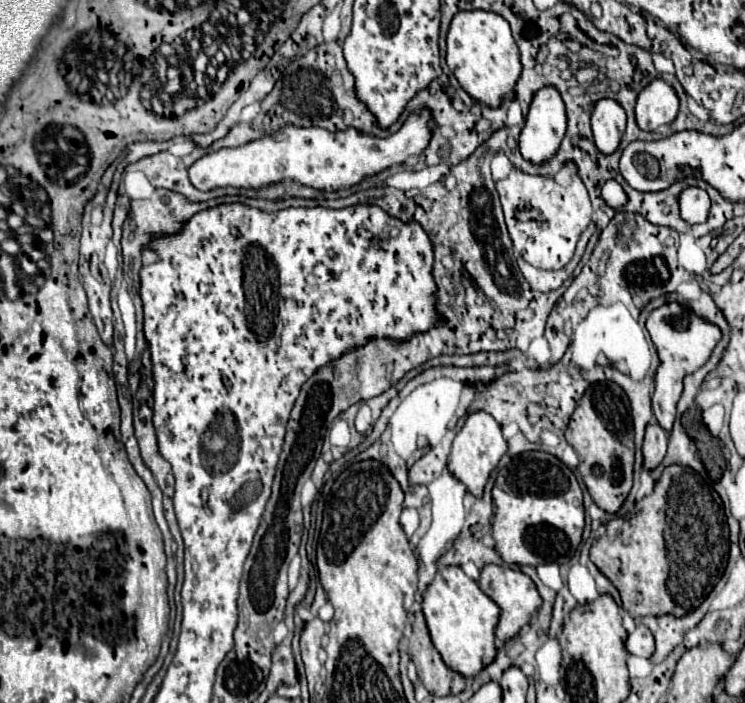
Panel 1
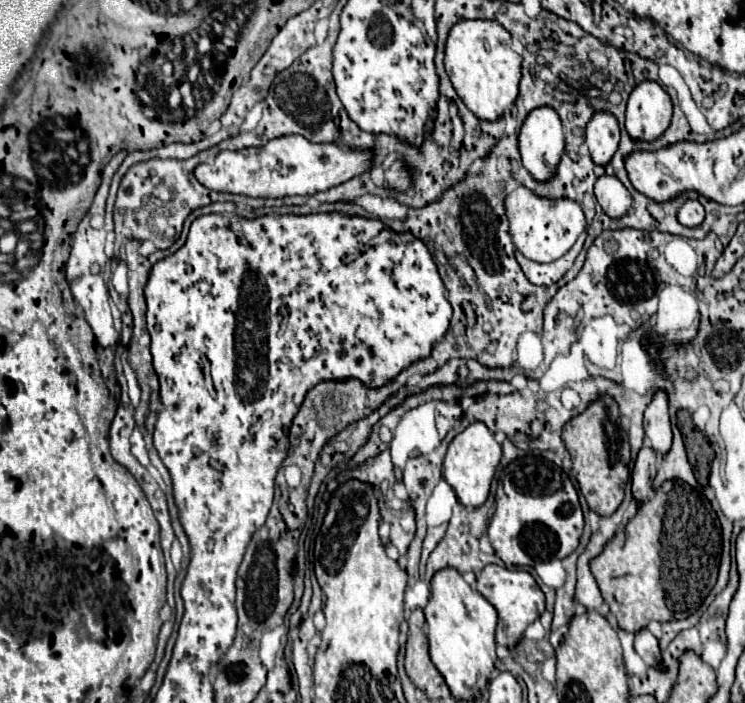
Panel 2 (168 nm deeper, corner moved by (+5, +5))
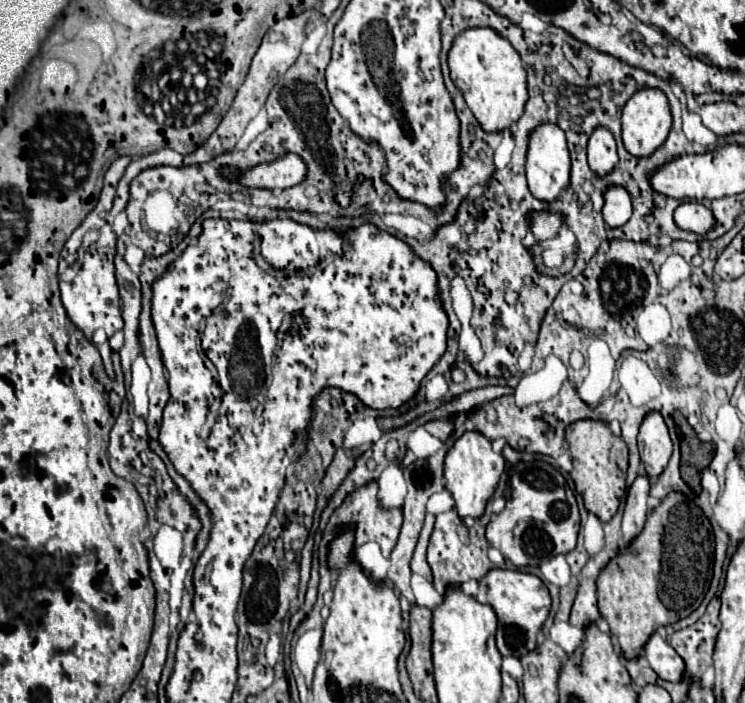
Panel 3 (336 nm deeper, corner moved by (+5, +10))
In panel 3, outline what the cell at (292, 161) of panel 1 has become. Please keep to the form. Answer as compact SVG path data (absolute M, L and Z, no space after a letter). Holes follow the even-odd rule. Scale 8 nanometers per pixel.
M287 154L287 156L277 158L275 162L257 164L255 168L245 170L241 174L237 174L231 168L225 168L223 174L231 180L239 180L245 186L283 190L283 188L291 188L299 184L307 174L307 166L297 154Z

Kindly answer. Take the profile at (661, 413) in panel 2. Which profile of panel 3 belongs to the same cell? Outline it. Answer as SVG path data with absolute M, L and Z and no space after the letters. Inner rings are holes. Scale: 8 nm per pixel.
M651 412L639 430L639 454L641 454L641 462L645 466L645 474L653 480L657 476L661 476L661 472L665 470L669 458L671 458L671 438L667 432L667 426L661 418L661 414Z

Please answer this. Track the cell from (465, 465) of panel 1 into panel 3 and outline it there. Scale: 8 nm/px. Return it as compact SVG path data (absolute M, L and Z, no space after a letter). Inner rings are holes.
M465 432L445 456L445 488L455 500L457 514L465 518L479 518L485 512L487 500L493 496L499 476L505 468L501 454L491 450L491 442L479 432Z

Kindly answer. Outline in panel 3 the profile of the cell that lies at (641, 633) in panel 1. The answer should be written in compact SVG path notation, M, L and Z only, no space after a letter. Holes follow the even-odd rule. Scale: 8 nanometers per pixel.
M657 632L649 638L649 642L645 644L643 650L647 662L651 664L651 668L667 682L681 682L683 674L685 674L685 662L681 660L681 656L671 648L671 644L667 640L663 640Z

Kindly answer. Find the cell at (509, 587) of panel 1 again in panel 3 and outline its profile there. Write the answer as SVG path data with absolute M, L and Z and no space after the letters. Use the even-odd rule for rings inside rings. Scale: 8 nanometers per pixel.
M489 570L485 578L479 580L477 602L491 606L497 614L497 648L501 656L521 658L537 648L537 634L551 610L549 590L537 576L519 570Z

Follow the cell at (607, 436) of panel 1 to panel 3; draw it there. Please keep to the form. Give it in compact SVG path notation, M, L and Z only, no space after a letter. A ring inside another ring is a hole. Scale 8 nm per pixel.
M579 420L567 428L567 444L573 458L571 480L575 482L575 490L583 496L585 508L593 512L599 520L609 522L619 508L621 498L625 496L625 472L619 464L625 464L627 444L613 436L605 422L595 420Z

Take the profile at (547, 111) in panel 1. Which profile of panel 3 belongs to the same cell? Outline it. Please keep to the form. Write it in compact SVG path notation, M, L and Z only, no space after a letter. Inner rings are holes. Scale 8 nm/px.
M541 124L531 132L529 138L529 152L527 152L527 182L529 190L537 200L553 202L561 190L569 186L569 172L571 172L571 158L567 150L565 132L557 124Z

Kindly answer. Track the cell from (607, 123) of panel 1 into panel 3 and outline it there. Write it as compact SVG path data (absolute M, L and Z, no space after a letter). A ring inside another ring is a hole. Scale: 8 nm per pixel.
M597 128L591 134L589 146L587 146L587 158L593 174L607 176L609 172L613 172L619 158L617 158L617 146L613 140L613 134L607 128Z

